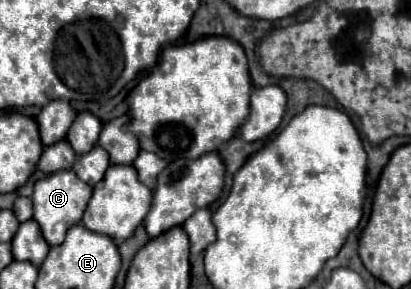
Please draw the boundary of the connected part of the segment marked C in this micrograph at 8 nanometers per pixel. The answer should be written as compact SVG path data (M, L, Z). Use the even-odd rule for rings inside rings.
M59 170L55 174L49 174L35 182L35 192L31 196L33 200L33 218L39 222L41 232L45 240L55 246L65 240L65 232L69 226L79 224L81 216L87 208L87 202L91 198L91 186L85 184L73 170Z

